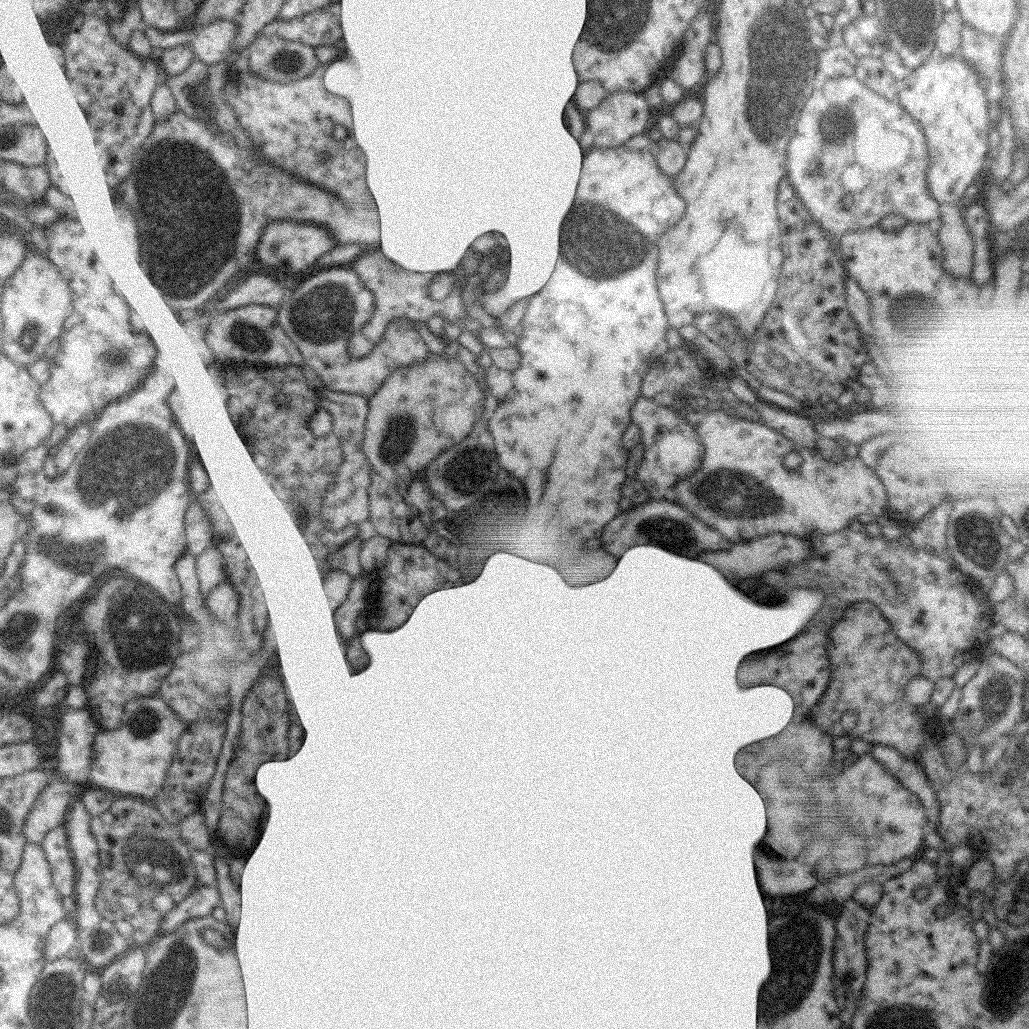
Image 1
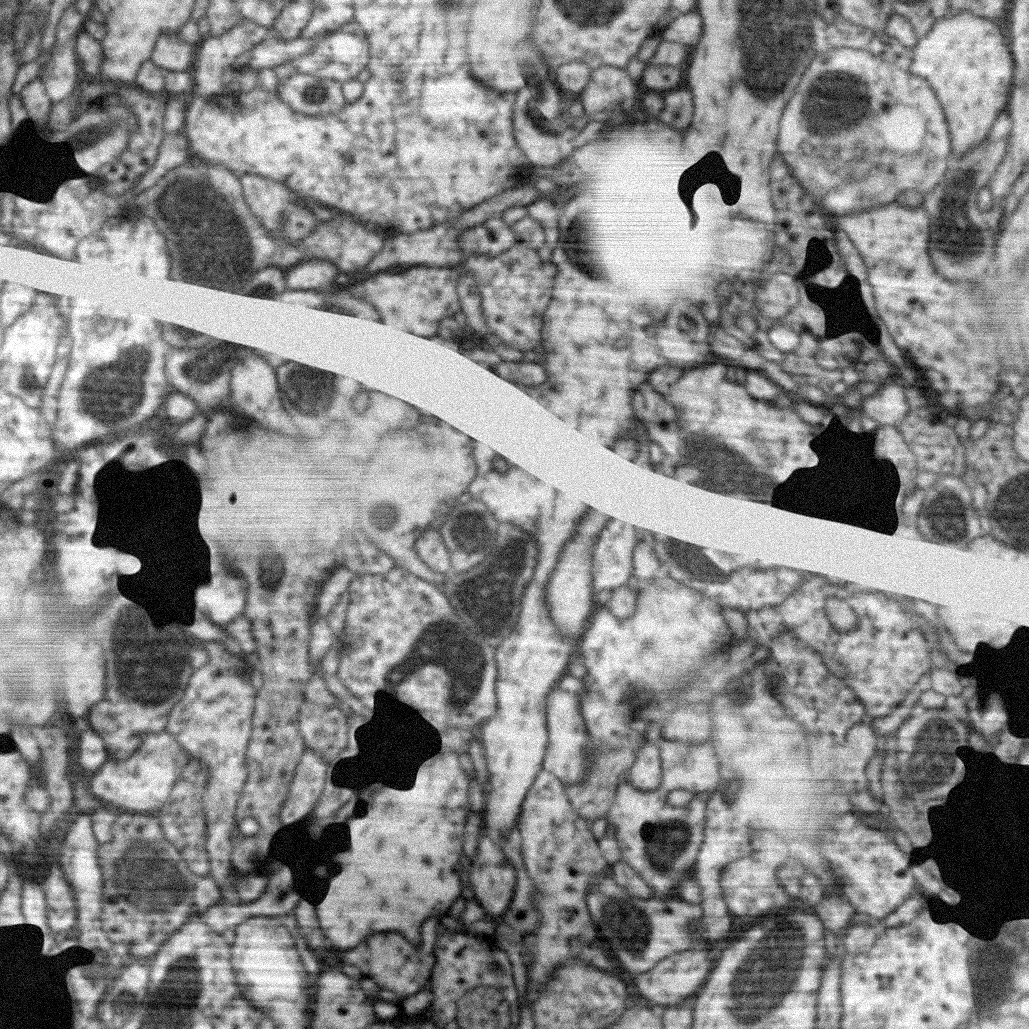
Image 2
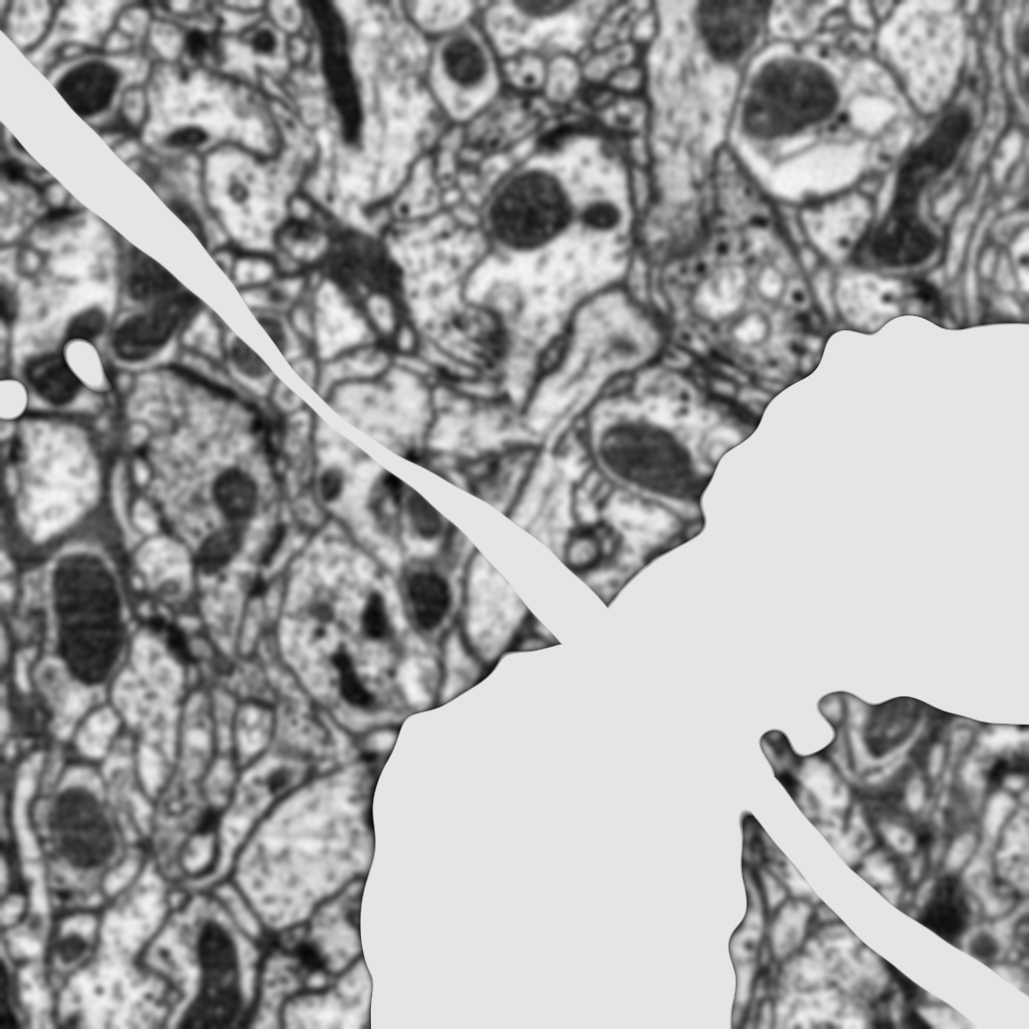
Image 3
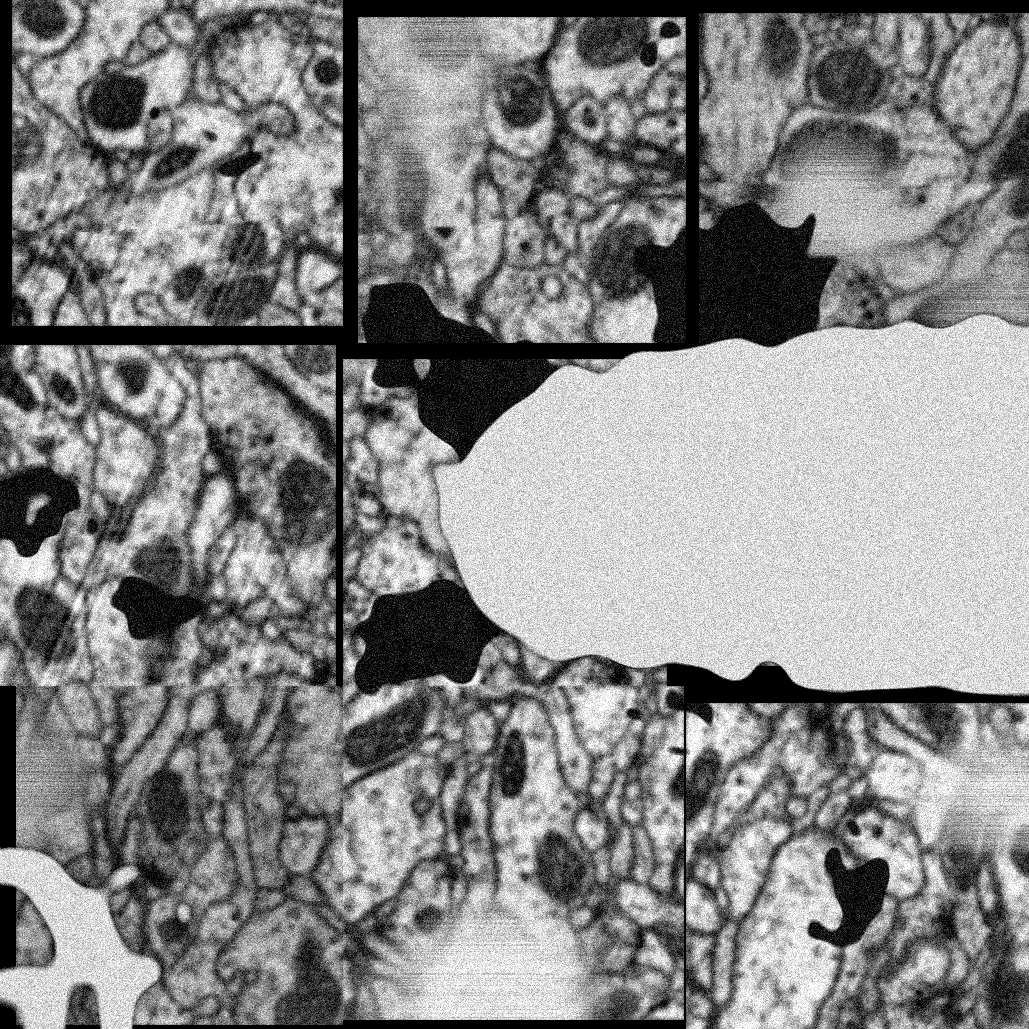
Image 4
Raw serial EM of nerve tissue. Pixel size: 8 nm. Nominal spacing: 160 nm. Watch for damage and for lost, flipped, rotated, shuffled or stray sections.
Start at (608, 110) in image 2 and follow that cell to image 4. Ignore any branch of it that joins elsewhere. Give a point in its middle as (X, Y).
(620, 124)

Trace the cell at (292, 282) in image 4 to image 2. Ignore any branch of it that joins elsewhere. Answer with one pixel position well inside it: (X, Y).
(255, 392)

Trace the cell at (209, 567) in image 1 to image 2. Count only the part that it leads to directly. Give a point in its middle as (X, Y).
(223, 596)

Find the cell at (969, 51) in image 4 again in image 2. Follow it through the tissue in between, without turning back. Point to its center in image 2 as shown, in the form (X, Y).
(968, 63)

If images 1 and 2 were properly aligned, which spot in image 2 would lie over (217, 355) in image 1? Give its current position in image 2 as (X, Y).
(215, 417)

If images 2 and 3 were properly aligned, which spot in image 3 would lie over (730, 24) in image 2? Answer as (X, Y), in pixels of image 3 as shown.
(683, 21)

